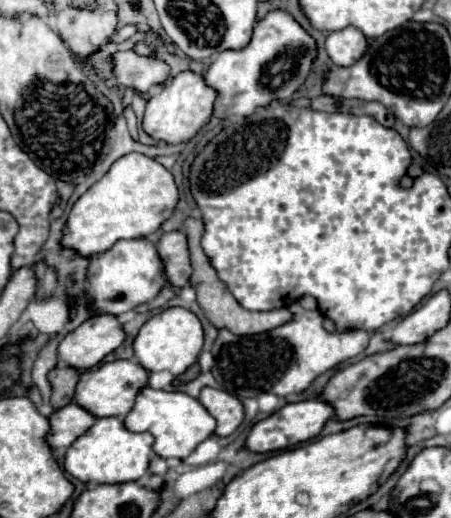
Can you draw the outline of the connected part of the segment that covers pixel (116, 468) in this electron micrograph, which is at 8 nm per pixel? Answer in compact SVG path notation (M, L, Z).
M97 418L95 424L79 436L67 450L63 468L85 484L123 484L139 480L149 466L153 436L149 432L129 432L119 418Z

